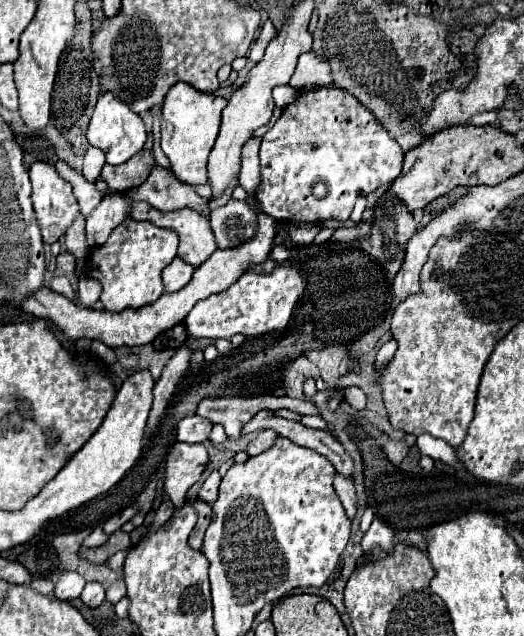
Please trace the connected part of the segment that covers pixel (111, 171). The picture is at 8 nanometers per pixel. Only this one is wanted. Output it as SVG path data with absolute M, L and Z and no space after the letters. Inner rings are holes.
M141 150L137 152L137 156L133 156L133 160L121 164L121 166L103 166L101 176L105 178L105 182L109 184L111 190L127 190L133 186L139 186L145 182L145 176L149 176L149 168L151 162L153 166L157 166L155 156L151 160L153 152L151 150Z

